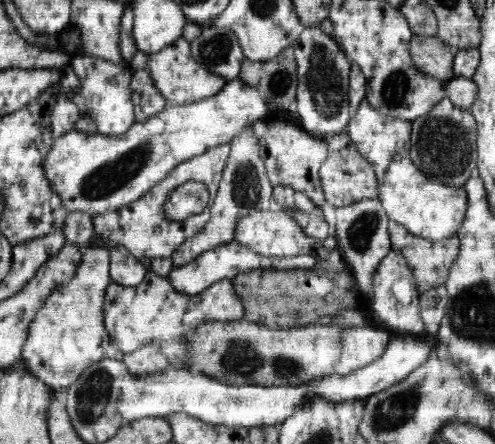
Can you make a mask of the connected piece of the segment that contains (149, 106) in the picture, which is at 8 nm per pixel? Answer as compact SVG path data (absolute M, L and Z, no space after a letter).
M139 69L131 78L131 97L135 108L136 122L144 122L150 116L162 112L167 100L153 87L150 71Z

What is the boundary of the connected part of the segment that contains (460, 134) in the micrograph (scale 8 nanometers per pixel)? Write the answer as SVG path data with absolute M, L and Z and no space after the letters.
M444 97L428 114L411 121L409 155L426 177L458 188L477 172L477 124L471 109L461 109Z

